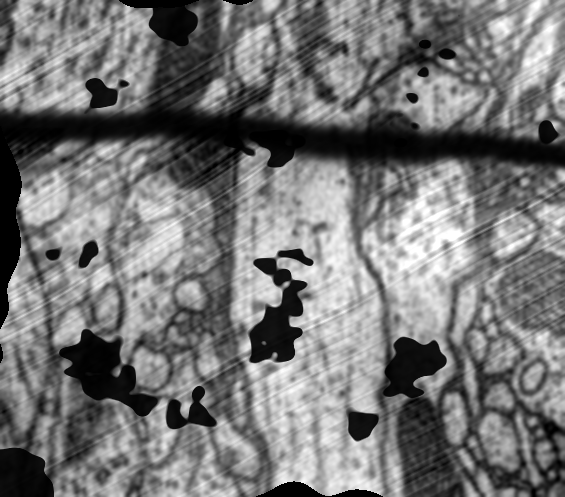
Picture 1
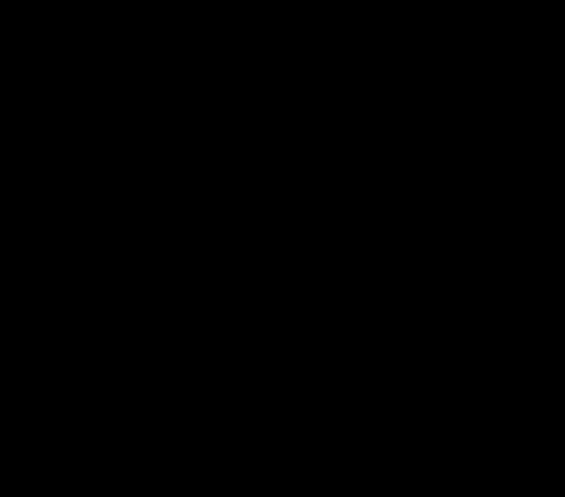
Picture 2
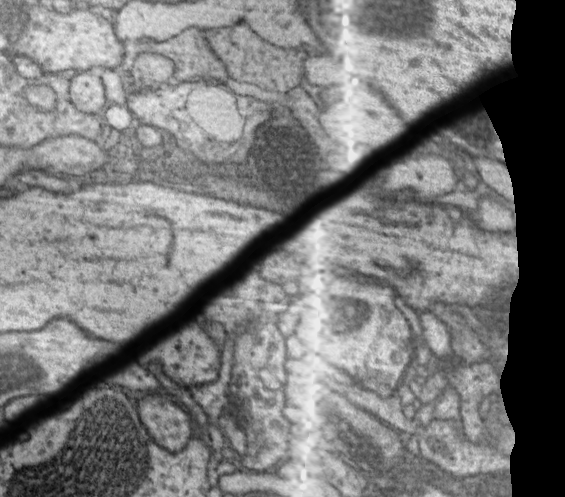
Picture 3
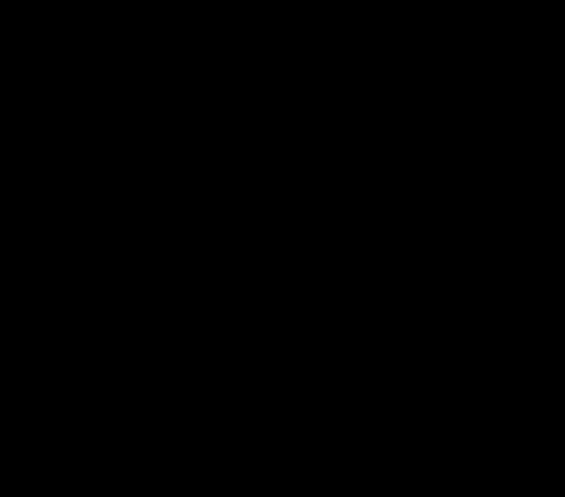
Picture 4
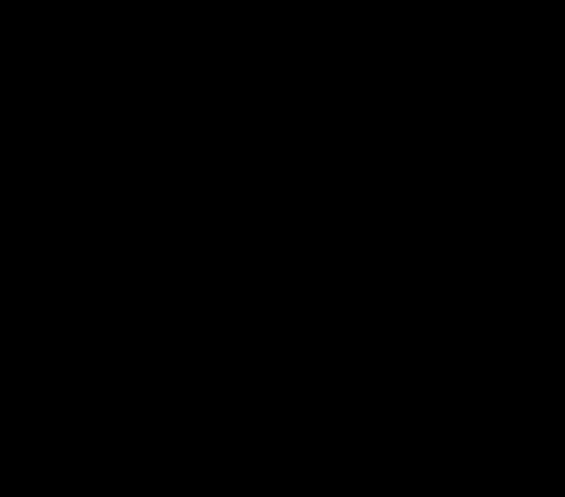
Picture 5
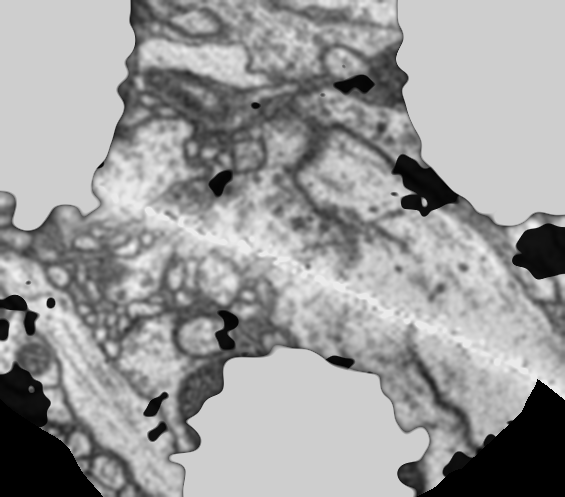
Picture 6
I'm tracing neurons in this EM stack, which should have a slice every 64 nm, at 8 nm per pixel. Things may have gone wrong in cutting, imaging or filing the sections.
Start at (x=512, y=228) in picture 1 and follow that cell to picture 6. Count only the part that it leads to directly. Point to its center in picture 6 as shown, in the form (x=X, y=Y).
(x=206, y=336)

